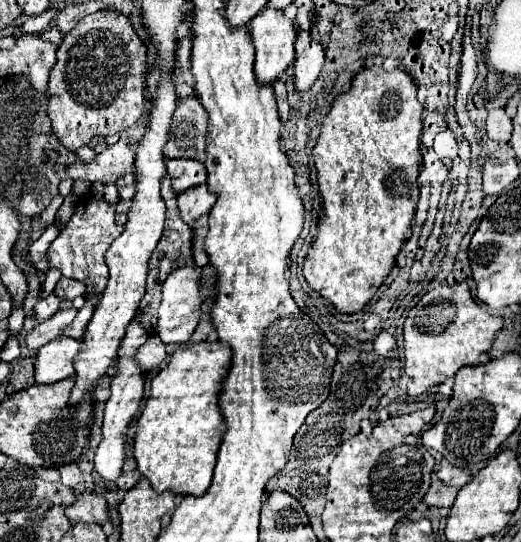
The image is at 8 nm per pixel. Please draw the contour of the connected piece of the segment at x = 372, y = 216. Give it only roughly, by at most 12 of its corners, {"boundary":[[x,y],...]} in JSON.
{"boundary":[[363,68],[313,148],[307,284],[355,314],[419,202],[421,104]]}

